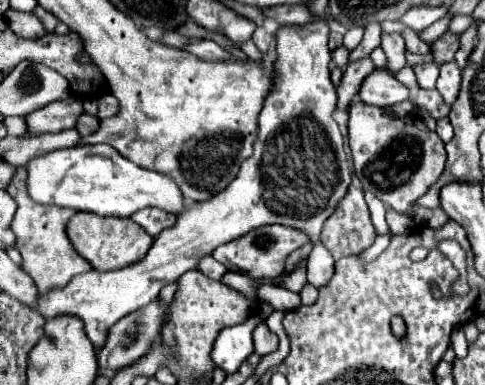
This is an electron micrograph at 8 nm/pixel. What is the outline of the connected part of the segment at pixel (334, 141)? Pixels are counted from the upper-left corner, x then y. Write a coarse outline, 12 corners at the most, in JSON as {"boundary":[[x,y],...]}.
{"boundary":[[328,24],[282,26],[254,154],[144,260],[40,294],[108,328],[220,244],[268,224],[318,240],[352,172]]}

